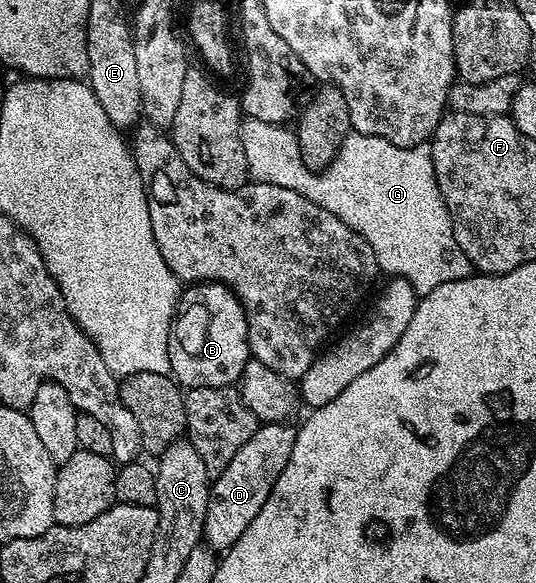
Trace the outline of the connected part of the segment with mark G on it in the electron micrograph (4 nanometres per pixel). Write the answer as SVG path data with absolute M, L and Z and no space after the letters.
M248 117L240 122L240 134L242 151L246 151L248 175L253 182L290 187L306 195L310 203L318 203L318 207L342 219L346 227L358 231L358 235L362 235L366 243L370 243L381 274L388 273L387 275L393 278L408 280L418 295L434 291L434 287L442 287L442 283L454 283L458 279L473 276L470 259L466 259L462 247L458 247L454 239L452 220L442 199L442 191L438 191L432 157L404 157L404 153L400 153L402 147L381 137L371 137L353 131L342 143L336 158L326 168L313 171L308 169L302 159L300 144L291 128L262 123L258 119Z

